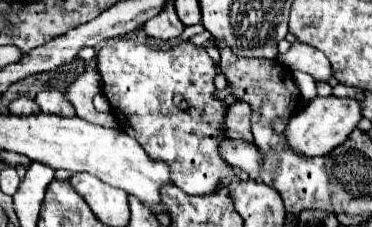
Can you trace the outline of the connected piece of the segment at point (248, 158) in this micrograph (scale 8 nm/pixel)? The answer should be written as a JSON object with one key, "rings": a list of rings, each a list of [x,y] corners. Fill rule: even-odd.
{"rings":[[[226,140],[226,144],[222,144],[222,156],[226,156],[226,160],[230,160],[232,166],[244,170],[252,180],[260,176],[264,160],[260,148],[254,142]]]}

